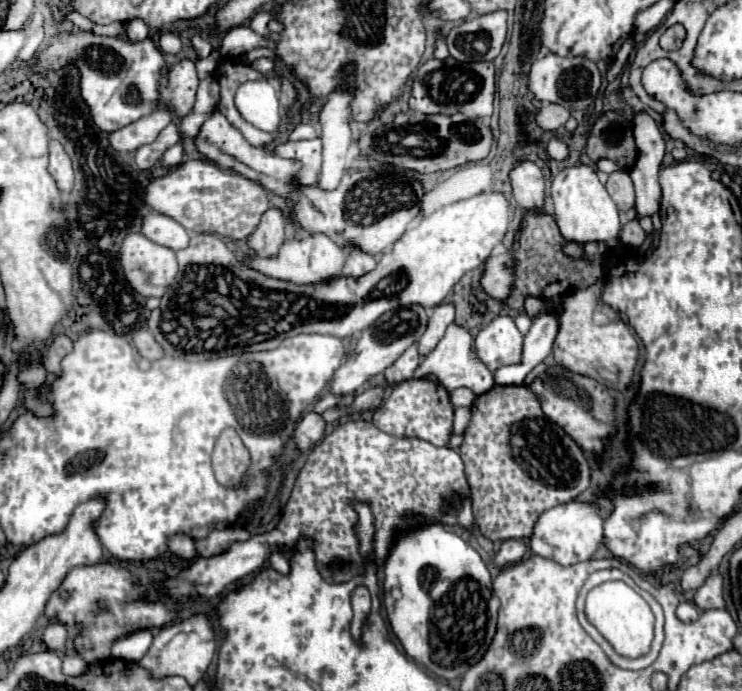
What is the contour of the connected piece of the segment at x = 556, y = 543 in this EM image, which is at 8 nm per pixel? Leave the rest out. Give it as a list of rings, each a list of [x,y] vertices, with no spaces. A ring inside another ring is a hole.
[[[564,503],[556,505],[540,515],[530,535],[530,551],[538,557],[550,559],[562,567],[586,561],[602,543],[602,521],[604,513],[596,503]]]

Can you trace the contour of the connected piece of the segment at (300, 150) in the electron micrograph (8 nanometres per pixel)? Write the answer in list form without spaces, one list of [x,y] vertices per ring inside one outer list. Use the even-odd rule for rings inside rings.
[[[312,139],[312,141],[286,141],[274,147],[274,153],[280,157],[288,157],[288,159],[298,159],[302,161],[304,169],[300,173],[302,183],[310,185],[318,179],[318,171],[322,167],[322,143],[320,139]]]

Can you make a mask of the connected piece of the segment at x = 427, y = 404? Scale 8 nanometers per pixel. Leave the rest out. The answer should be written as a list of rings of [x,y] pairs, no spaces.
[[[410,379],[392,389],[392,393],[374,411],[374,425],[396,437],[418,437],[430,441],[436,447],[444,447],[452,435],[452,415],[454,407],[450,403],[448,391],[428,379]]]

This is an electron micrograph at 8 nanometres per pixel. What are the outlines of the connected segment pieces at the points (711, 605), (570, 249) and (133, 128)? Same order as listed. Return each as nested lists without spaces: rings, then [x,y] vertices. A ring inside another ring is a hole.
[[[710,575],[708,581],[694,593],[694,603],[700,609],[724,609],[724,597],[722,597],[722,577]]]
[[[570,241],[570,243],[564,243],[562,247],[562,253],[570,259],[582,259],[584,257],[584,245],[576,243],[576,241]]]
[[[160,109],[160,111],[154,111],[152,115],[146,115],[130,125],[118,129],[118,131],[112,131],[108,135],[108,141],[120,153],[136,151],[140,145],[152,143],[170,121],[172,121],[172,115],[166,109]]]

